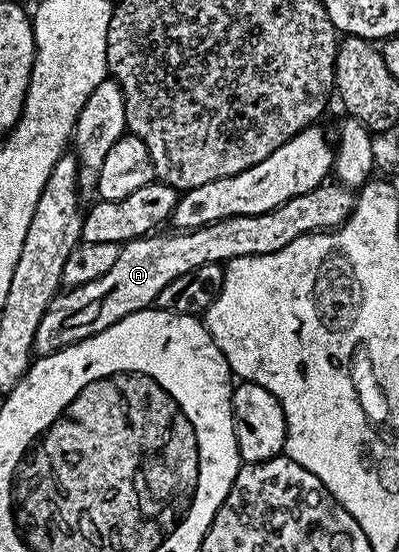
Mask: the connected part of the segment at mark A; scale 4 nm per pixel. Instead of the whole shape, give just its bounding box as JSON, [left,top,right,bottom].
[33,182,356,355]

